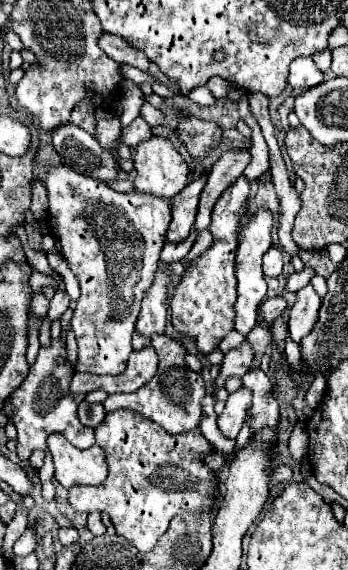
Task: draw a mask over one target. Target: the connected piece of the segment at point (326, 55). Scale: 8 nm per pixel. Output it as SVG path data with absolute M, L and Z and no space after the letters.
M326 48L326 50L316 52L316 54L312 56L312 60L314 60L314 64L318 66L318 70L320 70L322 74L330 74L330 62L332 62L332 54L330 54L330 50L328 50L328 48Z

